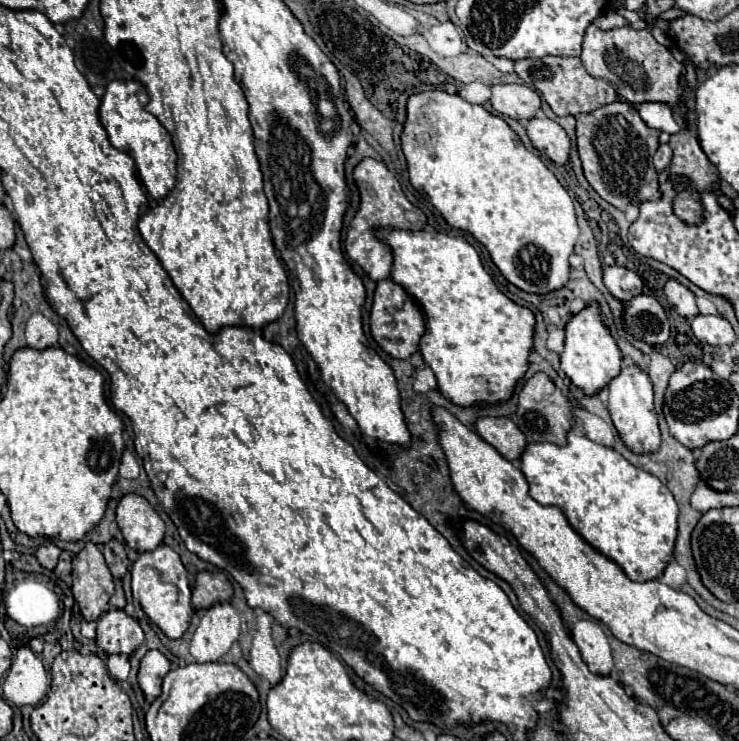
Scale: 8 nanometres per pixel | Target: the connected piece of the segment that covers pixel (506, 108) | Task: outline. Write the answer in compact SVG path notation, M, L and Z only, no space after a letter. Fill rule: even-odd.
M499 84L491 86L493 108L515 120L531 120L541 110L541 98L535 88L525 84Z

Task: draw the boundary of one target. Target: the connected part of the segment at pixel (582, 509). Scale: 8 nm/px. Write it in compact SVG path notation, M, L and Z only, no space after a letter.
M569 432L563 448L549 442L527 444L521 470L529 482L529 494L539 504L559 506L571 528L595 550L617 562L631 580L655 580L673 560L677 538L677 502L673 494L657 476L629 464L613 448Z

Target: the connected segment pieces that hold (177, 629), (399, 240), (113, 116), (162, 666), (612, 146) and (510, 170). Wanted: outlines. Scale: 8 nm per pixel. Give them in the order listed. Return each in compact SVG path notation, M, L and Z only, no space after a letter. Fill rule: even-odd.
M159 544L155 550L141 552L131 568L131 588L133 598L139 600L143 612L169 636L181 638L189 626L193 608L191 608L191 588L187 580L187 570L179 554L167 546Z
M381 228L377 232L393 250L391 278L399 282L425 314L425 334L419 348L423 360L437 376L439 392L455 406L495 406L507 402L517 382L529 368L529 352L535 340L535 314L509 300L483 268L477 250L461 236L447 236L435 230L393 230Z
M113 80L107 84L105 94L101 98L99 106L99 118L103 128L107 130L111 146L117 150L127 152L135 160L135 168L139 172L139 178L151 198L165 198L169 190L175 186L175 162L177 154L171 142L169 132L161 126L161 122L145 110L149 102L147 92L137 82L121 82Z
M149 650L141 658L137 682L143 690L143 694L147 696L147 700L153 700L161 694L161 682L163 682L163 676L169 672L169 668L171 668L171 662L159 650Z
M625 100L611 102L589 114L577 116L577 148L585 178L595 192L619 210L645 200L659 200L659 174L653 166L653 154L659 142L659 130L647 126L635 106Z
M445 90L419 92L419 94L409 96L409 100L407 100L407 118L405 118L405 126L403 126L403 132L401 132L401 148L403 148L403 154L407 158L407 170L409 170L411 184L413 186L419 186L421 190L425 190L425 194L431 200L431 204L441 212L441 216L445 218L445 222L449 226L459 228L459 230L465 230L465 232L471 232L489 250L493 262L497 264L497 268L501 270L501 274L511 284L515 284L517 288L521 288L525 292L545 294L545 292L551 292L551 290L561 288L569 280L569 254L573 252L573 246L575 246L577 236L579 236L579 226L577 226L577 218L575 218L573 200L567 194L567 190L559 184L559 180L555 178L555 174L545 166L545 162L541 158L537 158L533 152L529 152L523 146L519 134L515 130L511 130L511 126L503 118L487 112L481 104L467 102L459 94L449 94Z

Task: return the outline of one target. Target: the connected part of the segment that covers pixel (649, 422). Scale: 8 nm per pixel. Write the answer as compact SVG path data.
M637 364L623 366L621 372L615 378L611 378L607 390L609 390L609 414L625 446L641 454L655 452L659 448L661 434L659 434L657 414L653 408L653 386L647 372L641 370Z

